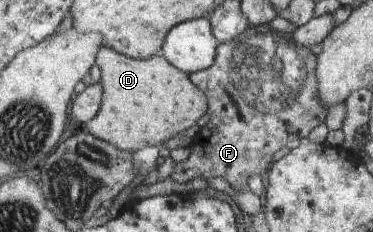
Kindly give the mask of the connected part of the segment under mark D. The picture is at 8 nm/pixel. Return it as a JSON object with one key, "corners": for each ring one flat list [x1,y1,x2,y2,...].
{"corners":[[104,45,97,64,101,69,104,97,98,115,86,127,96,137,120,149,135,153,148,146,160,147,164,141,196,126,198,119,209,113,206,93,163,52,148,59,138,59]]}

